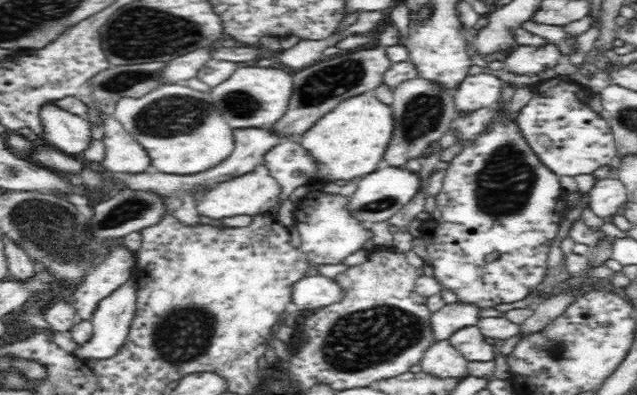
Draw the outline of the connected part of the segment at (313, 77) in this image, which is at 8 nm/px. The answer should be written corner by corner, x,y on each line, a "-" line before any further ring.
386,47
353,49
339,52
323,61
292,74
291,97
283,117
268,129
284,139
294,139
303,135
322,115
333,111
346,99
361,96
379,87
384,74
391,68
392,61
386,55

